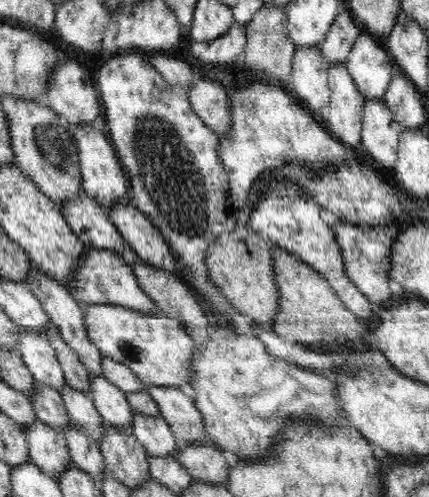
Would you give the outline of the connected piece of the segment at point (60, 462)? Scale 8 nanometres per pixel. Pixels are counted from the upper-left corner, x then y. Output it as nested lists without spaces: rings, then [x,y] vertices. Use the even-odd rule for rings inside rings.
[[[40,419],[24,428],[31,462],[37,464],[42,472],[51,476],[55,481],[62,476],[64,468],[72,463],[66,437],[61,430],[44,424]]]

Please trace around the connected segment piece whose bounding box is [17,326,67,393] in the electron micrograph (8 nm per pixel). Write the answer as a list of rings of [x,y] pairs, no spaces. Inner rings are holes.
[[[20,326],[20,344],[17,349],[36,384],[46,385],[59,393],[63,391],[67,386],[66,378],[54,347],[46,338],[38,336],[31,328]]]

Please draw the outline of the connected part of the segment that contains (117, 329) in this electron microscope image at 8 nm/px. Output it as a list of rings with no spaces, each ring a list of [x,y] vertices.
[[[112,304],[83,307],[88,339],[102,351],[102,356],[130,367],[145,386],[178,388],[191,384],[196,343],[178,320]]]

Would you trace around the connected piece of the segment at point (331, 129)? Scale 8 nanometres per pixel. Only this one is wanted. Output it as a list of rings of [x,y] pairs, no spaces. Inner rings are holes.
[[[345,63],[332,64],[328,72],[330,104],[319,115],[327,131],[349,149],[361,144],[362,110],[365,96],[361,94]]]

